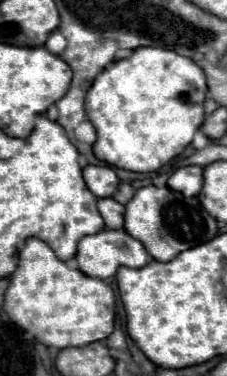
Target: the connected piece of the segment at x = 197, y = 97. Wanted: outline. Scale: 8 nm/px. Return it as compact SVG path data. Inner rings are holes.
M138 47L130 57L106 67L86 93L86 117L98 135L92 145L94 155L100 161L126 171L148 173L160 169L172 157L180 155L200 129L204 121L204 99L206 75L192 59L182 57L172 49Z

